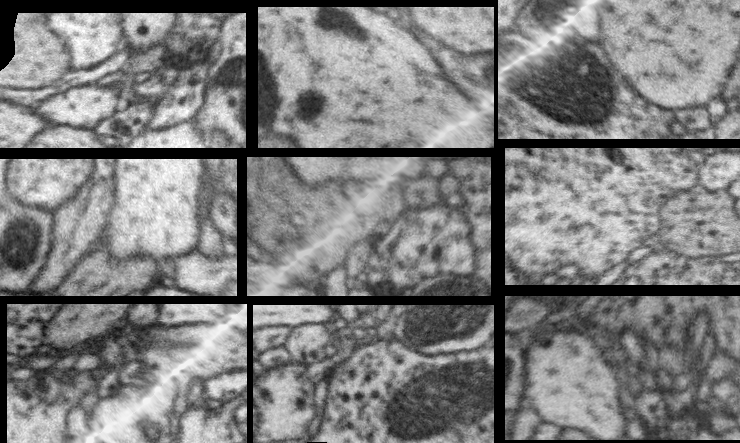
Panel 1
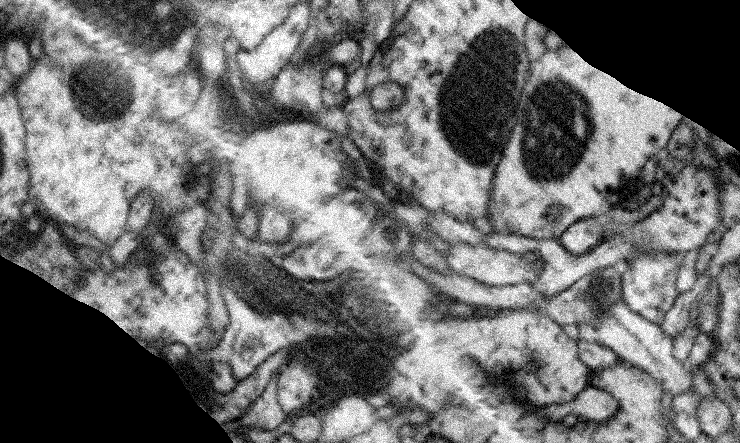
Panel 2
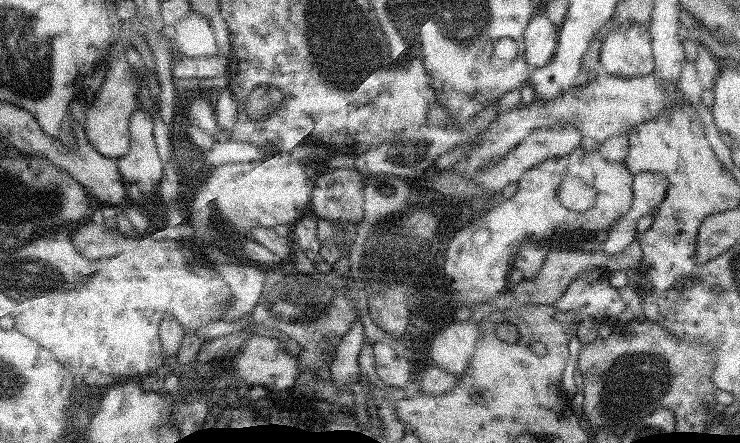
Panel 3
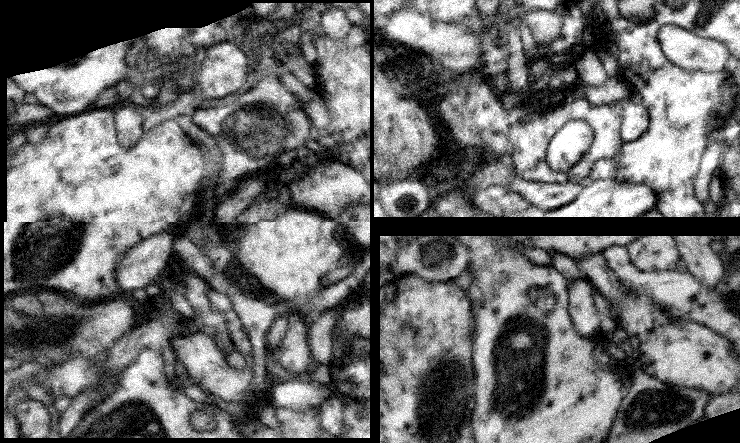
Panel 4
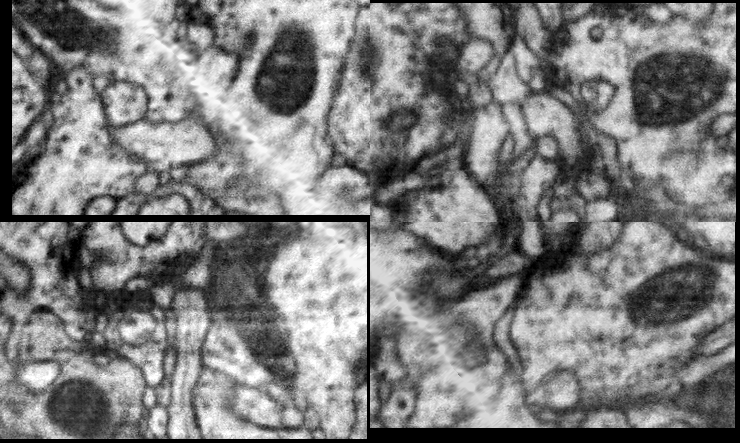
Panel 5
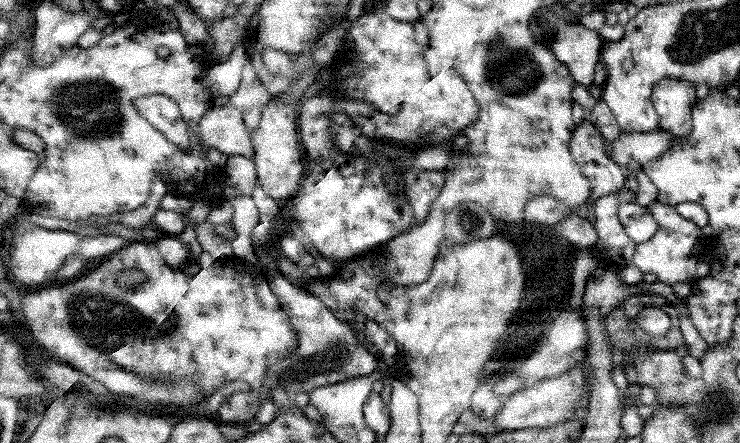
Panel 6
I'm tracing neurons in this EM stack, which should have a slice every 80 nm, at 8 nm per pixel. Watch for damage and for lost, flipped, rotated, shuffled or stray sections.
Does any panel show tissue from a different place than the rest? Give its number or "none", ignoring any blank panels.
1

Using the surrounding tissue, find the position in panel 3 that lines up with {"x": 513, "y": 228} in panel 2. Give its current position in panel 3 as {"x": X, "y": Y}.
{"x": 481, "y": 94}

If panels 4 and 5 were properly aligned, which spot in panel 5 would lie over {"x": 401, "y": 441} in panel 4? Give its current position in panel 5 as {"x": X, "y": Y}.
{"x": 414, "y": 42}

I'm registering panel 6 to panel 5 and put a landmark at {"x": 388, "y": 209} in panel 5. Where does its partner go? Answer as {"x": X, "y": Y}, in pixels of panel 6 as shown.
{"x": 404, "y": 190}

